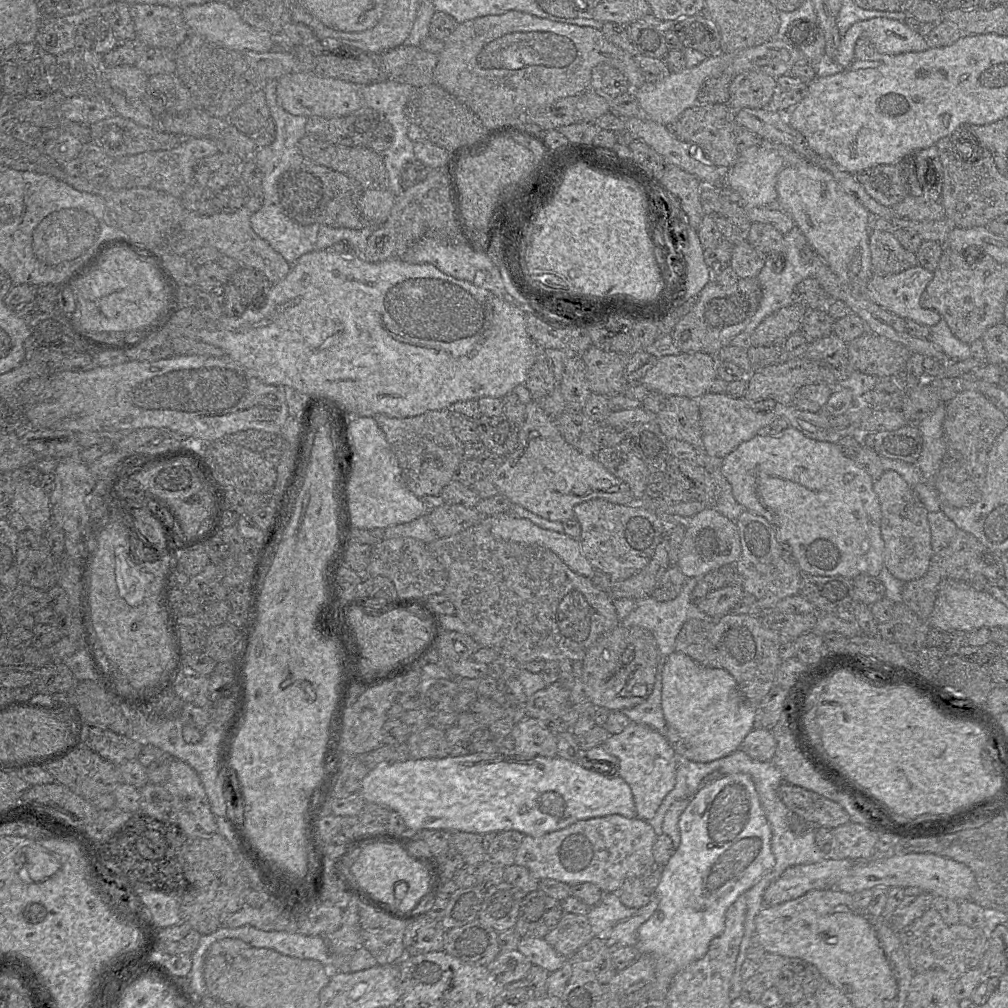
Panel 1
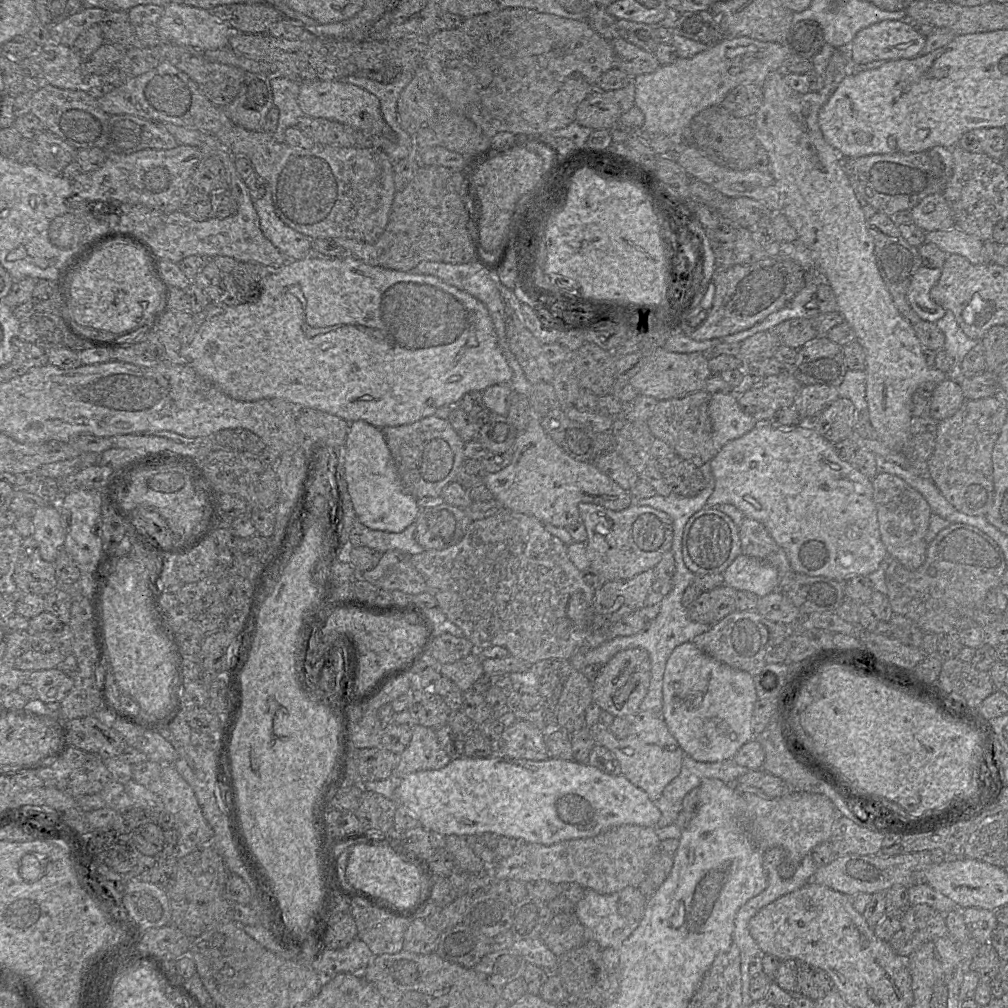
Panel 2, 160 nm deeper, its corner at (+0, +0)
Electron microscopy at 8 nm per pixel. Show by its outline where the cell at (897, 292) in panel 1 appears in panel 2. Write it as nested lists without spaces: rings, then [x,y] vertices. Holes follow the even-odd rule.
[[[921,266],[910,281],[906,295],[907,301],[923,321],[935,323],[946,313],[946,310],[935,303],[929,294],[940,276],[941,268]]]

